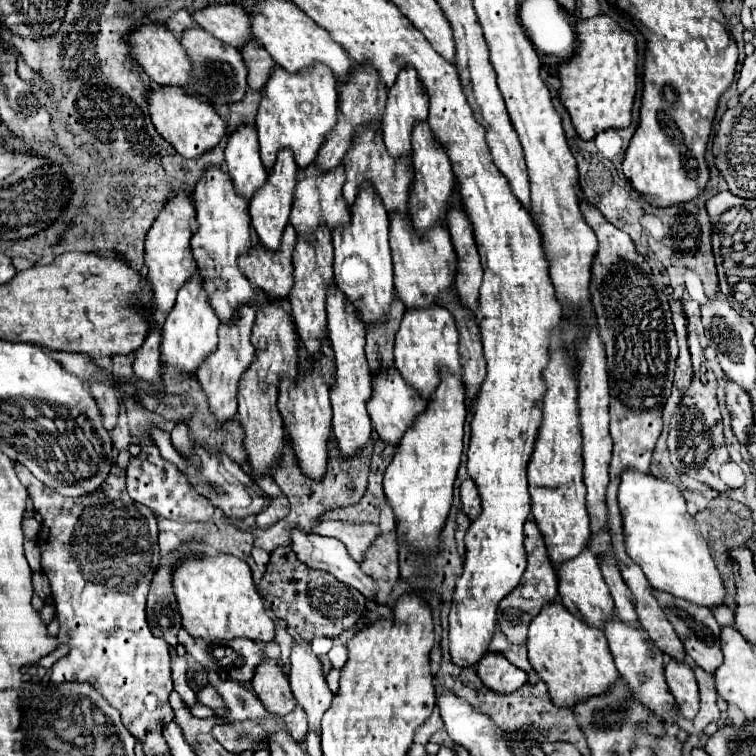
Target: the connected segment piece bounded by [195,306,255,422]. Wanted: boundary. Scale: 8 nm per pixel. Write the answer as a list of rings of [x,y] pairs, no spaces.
[[[245,306],[245,310],[241,310],[241,318],[237,318],[237,322],[233,322],[233,326],[221,324],[217,350],[213,354],[209,354],[209,358],[205,358],[205,364],[201,364],[195,372],[197,380],[201,382],[207,398],[209,398],[211,412],[221,422],[231,420],[237,414],[237,386],[239,386],[243,372],[249,368],[249,364],[253,362],[253,356],[255,356],[255,348],[249,342],[253,320],[255,320],[255,308]]]

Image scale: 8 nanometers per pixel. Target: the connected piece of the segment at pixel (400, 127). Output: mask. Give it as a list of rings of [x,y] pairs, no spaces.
[[[405,66],[405,70],[401,70],[401,74],[397,76],[397,82],[389,88],[385,118],[381,118],[385,146],[393,158],[411,154],[411,130],[413,130],[415,122],[421,122],[427,118],[427,108],[429,108],[429,96],[425,94],[421,80],[417,78],[417,72],[413,72],[411,66]]]

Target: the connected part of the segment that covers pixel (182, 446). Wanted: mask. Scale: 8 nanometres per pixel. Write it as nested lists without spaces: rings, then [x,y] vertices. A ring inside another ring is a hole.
[[[177,424],[175,428],[173,428],[173,432],[171,432],[171,440],[173,440],[173,446],[183,454],[183,456],[187,456],[187,458],[195,458],[195,454],[193,454],[193,442],[191,442],[191,438],[189,438],[189,434],[187,434],[187,426],[185,424]]]

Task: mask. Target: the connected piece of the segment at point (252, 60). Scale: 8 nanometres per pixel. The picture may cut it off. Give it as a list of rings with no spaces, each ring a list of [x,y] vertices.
[[[247,42],[245,46],[239,48],[241,56],[245,58],[245,66],[249,70],[247,74],[247,84],[253,90],[261,90],[265,86],[265,82],[269,80],[271,70],[275,68],[273,58],[269,56],[269,52],[259,46],[257,42]]]

